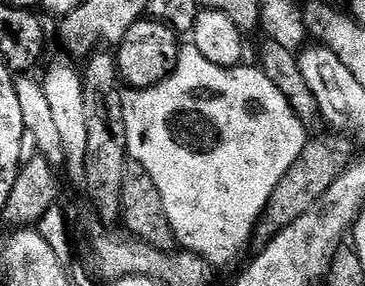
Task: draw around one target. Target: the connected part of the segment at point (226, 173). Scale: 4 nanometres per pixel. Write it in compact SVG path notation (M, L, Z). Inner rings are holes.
M184 45L180 48L176 68L158 86L128 89L123 92L127 158L133 163L142 165L142 169L146 169L146 173L150 173L154 185L158 185L159 196L162 197L162 205L168 223L172 226L175 242L183 250L192 251L195 255L202 256L216 269L234 262L247 249L248 242L253 242L256 225L260 222L260 216L268 208L268 202L274 189L278 189L278 181L282 181L282 177L286 177L286 169L290 169L290 165L294 165L294 161L298 161L298 153L302 153L302 149L308 144L310 138L310 132L304 128L307 127L305 120L296 115L294 109L287 103L286 97L283 96L282 90L267 79L266 73L261 71L259 66L248 66L219 67L214 65L214 61L206 61L206 57L202 57L202 53L198 53L196 46Z

